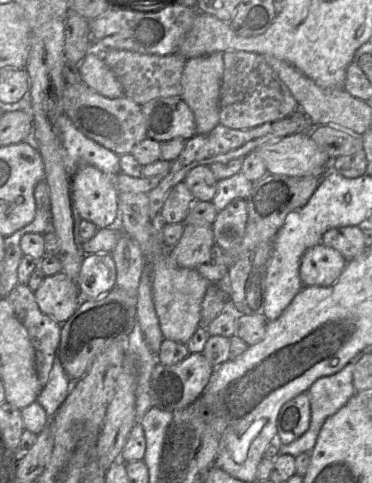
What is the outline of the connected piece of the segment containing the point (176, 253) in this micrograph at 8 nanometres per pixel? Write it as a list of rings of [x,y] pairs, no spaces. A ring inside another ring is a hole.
[[[185,224],[179,242],[167,248],[168,256],[180,267],[196,268],[210,259],[215,245],[212,226]]]

